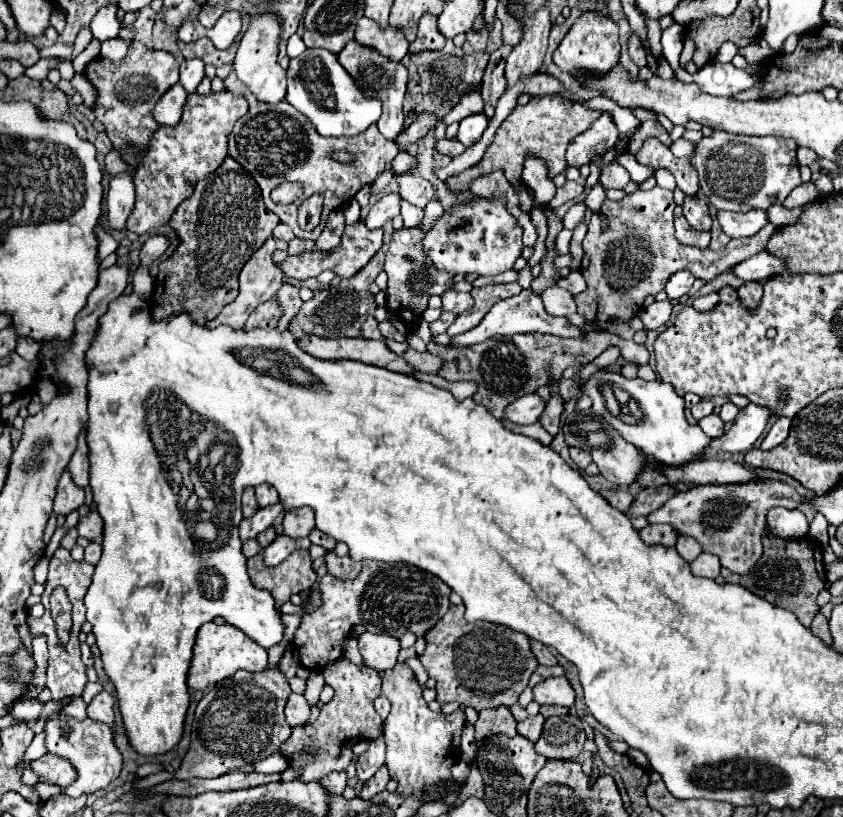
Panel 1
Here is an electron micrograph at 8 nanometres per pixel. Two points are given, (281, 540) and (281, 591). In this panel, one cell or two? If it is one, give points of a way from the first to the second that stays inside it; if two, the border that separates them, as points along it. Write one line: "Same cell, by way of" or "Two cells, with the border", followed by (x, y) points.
Two cells, with the border (261, 554), (265, 566), (275, 567), (280, 565), (284, 559), (287, 559), (296, 549), (309, 549)

